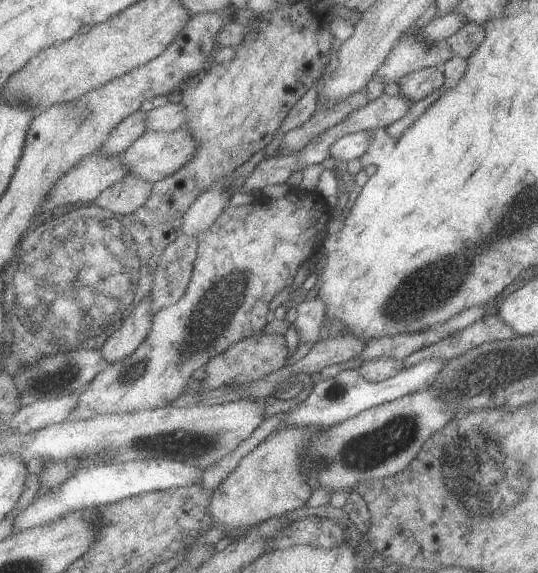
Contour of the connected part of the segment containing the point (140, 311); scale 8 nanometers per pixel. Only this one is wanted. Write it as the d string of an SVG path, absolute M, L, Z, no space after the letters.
M153 292L142 300L131 316L124 320L123 326L107 339L107 344L103 348L100 348L106 364L113 364L131 356L147 340L153 330L154 315L151 314L151 304Z

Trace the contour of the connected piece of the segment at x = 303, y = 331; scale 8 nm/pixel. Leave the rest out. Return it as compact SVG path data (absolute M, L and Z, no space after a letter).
M321 298L306 299L297 306L296 329L301 342L316 343L321 338L327 304Z

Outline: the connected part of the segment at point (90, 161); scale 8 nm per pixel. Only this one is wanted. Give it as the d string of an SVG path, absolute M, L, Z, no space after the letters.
M100 151L90 154L81 160L71 172L67 172L67 176L63 176L63 180L59 180L59 184L55 184L55 192L51 192L51 200L47 204L43 204L43 211L46 214L47 212L55 214L60 207L67 207L70 204L77 204L77 202L93 204L107 188L121 182L131 174L131 168L127 168L127 164L123 164L121 155L105 156Z

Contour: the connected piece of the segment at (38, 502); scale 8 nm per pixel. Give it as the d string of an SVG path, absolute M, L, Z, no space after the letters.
M150 458L149 460L133 460L121 464L108 465L105 462L90 464L79 468L79 472L61 484L59 488L53 488L51 492L36 496L32 502L14 516L12 534L21 530L29 530L35 526L47 526L53 524L57 518L63 518L67 512L77 512L87 506L103 506L131 498L151 491L164 491L175 487L187 487L195 482L201 482L203 468L175 462L163 458Z

